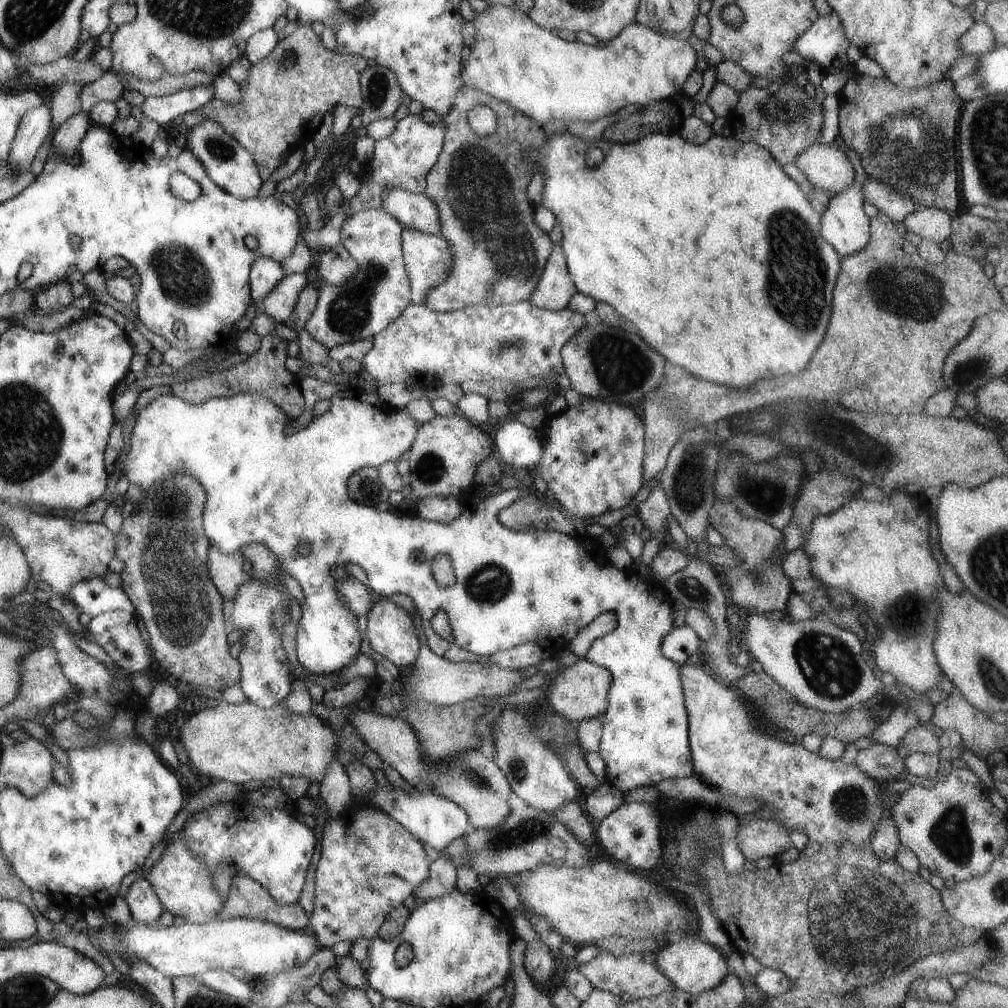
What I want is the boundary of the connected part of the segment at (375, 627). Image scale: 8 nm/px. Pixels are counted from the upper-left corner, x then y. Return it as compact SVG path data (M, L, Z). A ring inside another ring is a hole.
M386 597L380 599L367 612L368 621L365 636L376 657L390 660L399 669L410 667L418 658L420 648L420 640L412 616L404 608L387 600Z

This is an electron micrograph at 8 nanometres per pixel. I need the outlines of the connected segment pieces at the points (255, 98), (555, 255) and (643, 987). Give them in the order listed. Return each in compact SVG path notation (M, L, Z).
M302 25L279 40L270 54L251 66L246 84L242 87L239 84L241 100L238 103L227 103L214 97L197 113L214 119L230 132L252 154L265 181L293 150L311 139L326 112L338 104L361 106L359 78L368 66L366 62L363 56L327 49L310 25Z
M554 244L534 292L527 300L532 306L551 311L568 307L577 293L567 271L567 262L560 244Z
M597 951L595 957L583 963L578 970L593 984L594 989L602 989L614 994L630 994L632 999L658 996L674 988L671 982L658 970L653 961L654 954L644 951L630 956L614 956Z

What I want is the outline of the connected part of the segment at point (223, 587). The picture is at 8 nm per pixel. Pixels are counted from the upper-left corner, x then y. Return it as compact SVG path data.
M215 546L207 552L207 569L213 585L223 596L225 608L229 608L236 591L252 576L242 570L245 556L241 551L222 554Z

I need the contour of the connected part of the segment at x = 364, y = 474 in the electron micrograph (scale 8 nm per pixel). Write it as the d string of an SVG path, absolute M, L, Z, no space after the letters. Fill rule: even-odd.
M364 467L350 476L347 484L349 497L366 506L376 506L391 493L379 479L377 467Z

